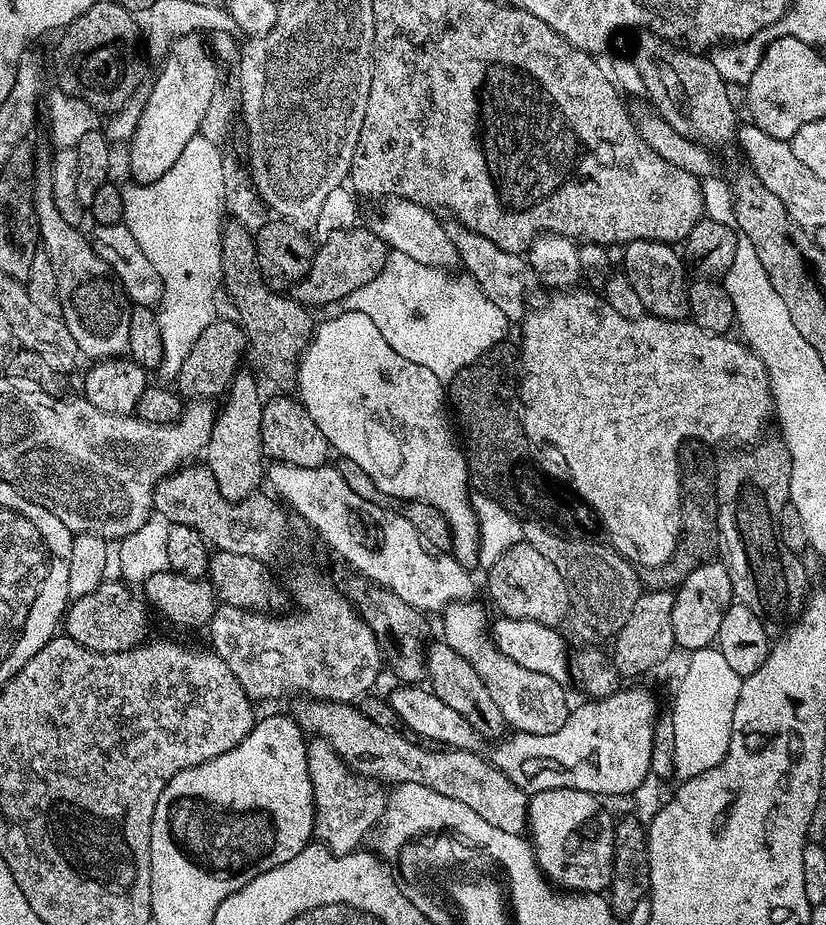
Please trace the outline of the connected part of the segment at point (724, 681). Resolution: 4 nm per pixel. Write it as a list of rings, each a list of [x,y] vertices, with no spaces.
[[[715,646],[691,653],[686,662],[692,665],[692,672],[684,668],[679,677],[679,680],[684,683],[684,688],[677,684],[674,688],[674,694],[679,696],[680,704],[673,700],[670,704],[670,715],[674,722],[674,766],[676,767],[676,776],[681,781],[694,778],[724,761],[720,757],[720,752],[727,754],[724,751],[724,744],[730,746],[734,706],[738,706],[738,690],[742,679],[738,674],[734,674],[734,669],[726,663],[726,658],[722,658],[719,648]]]

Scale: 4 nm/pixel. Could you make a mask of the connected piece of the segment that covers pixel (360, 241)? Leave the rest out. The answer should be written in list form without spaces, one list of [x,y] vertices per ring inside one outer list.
[[[357,226],[338,230],[334,234],[323,237],[313,254],[313,264],[309,272],[292,285],[290,295],[299,304],[337,304],[346,299],[354,290],[366,286],[384,269],[388,261],[390,249],[378,238],[378,234],[368,226]]]

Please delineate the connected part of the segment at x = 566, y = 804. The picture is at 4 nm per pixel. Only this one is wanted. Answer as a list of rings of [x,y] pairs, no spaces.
[[[561,788],[531,793],[528,802],[530,843],[540,871],[572,894],[600,894],[612,883],[616,826],[614,816],[600,804],[588,792]]]

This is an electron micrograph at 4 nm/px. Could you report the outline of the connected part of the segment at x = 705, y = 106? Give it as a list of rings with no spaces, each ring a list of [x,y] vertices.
[[[649,35],[640,40],[630,52],[631,60],[637,64],[645,84],[647,98],[652,99],[655,111],[661,120],[674,131],[696,144],[709,149],[724,148],[738,136],[736,108],[732,105],[729,85],[712,65],[707,55],[683,46],[677,46],[659,36]]]

